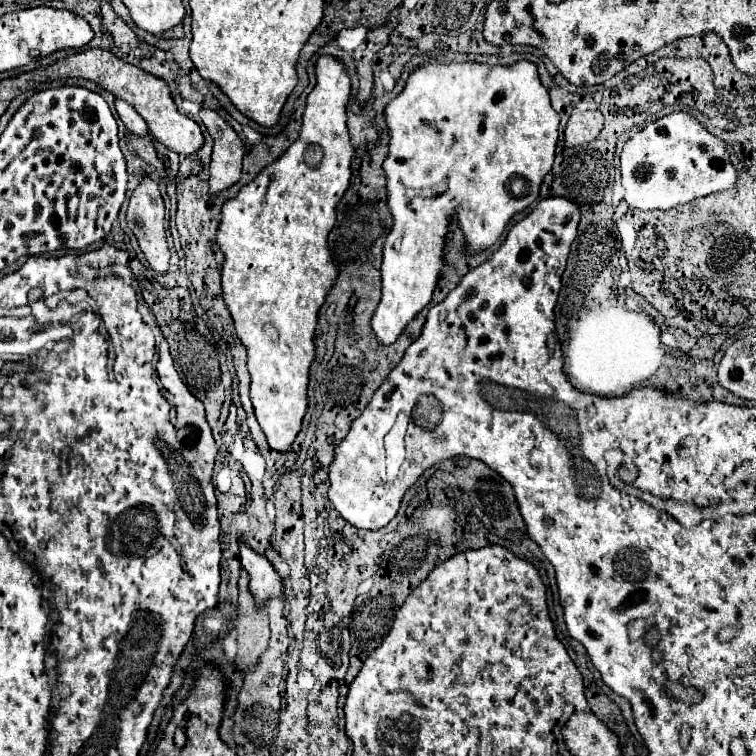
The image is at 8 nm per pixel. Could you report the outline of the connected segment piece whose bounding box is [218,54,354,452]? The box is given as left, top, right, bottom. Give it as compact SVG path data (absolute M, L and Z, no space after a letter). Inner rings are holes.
M326 54L326 56L318 58L314 72L316 72L316 86L306 98L306 110L302 116L302 128L300 128L298 140L294 140L294 144L280 158L276 158L270 166L266 166L264 172L258 174L258 178L254 178L232 200L228 200L222 206L222 220L220 220L220 228L218 228L218 246L224 252L224 266L222 266L224 302L232 314L236 336L240 338L240 342L244 344L244 348L248 352L248 372L252 378L250 398L252 398L252 406L254 406L258 424L264 430L270 448L278 450L278 452L286 452L290 448L296 434L300 432L300 424L302 424L302 418L306 414L306 404L308 404L306 402L306 386L308 386L308 370L310 370L310 364L314 360L314 328L316 328L316 320L318 320L318 308L324 304L326 290L328 290L328 286L332 286L332 278L336 278L336 266L328 254L326 240L328 240L328 232L334 228L334 222L336 222L336 204L342 200L344 192L348 190L350 176L352 176L350 162L354 156L354 148L350 146L350 136L348 136L348 128L346 128L346 106L350 102L350 90L352 90L348 70L346 70L344 62L340 62L336 56Z

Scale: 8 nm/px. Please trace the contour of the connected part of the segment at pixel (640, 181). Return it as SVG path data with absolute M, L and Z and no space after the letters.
M682 112L664 116L632 136L620 154L620 174L624 200L630 208L640 210L670 210L694 198L738 188L736 170L728 160L724 142Z

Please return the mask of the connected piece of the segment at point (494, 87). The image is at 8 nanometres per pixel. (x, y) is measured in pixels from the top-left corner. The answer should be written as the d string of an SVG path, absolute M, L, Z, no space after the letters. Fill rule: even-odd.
M430 60L414 68L402 94L386 104L384 122L390 136L386 194L394 222L382 248L382 298L372 316L372 332L378 342L392 344L432 298L442 268L440 256L448 216L460 214L460 230L464 240L468 240L464 256L486 250L484 230L489 236L489 247L492 246L502 236L510 218L526 210L538 198L540 184L552 170L560 118L550 104L548 90L540 82L536 64L530 60L518 60L508 66L488 66L482 62L440 64ZM480 158L484 158L484 162L476 168ZM390 166L396 166L396 172L390 172Z

